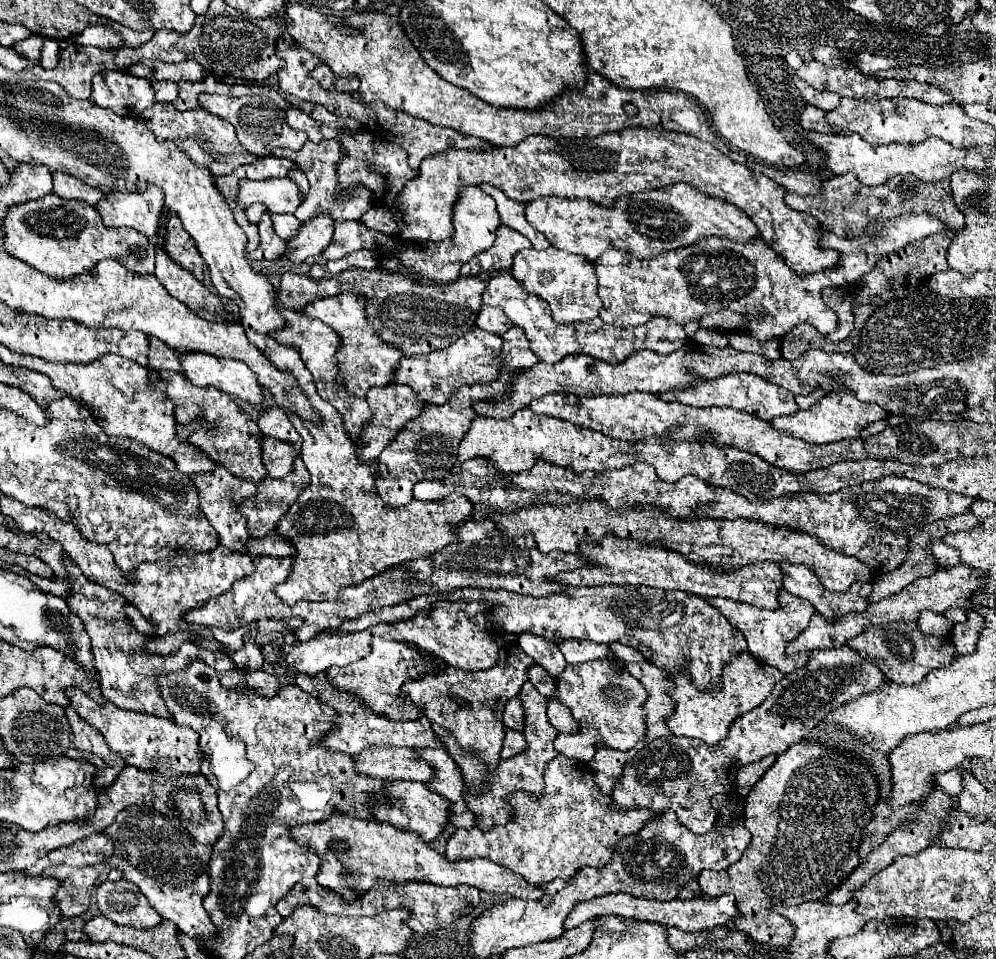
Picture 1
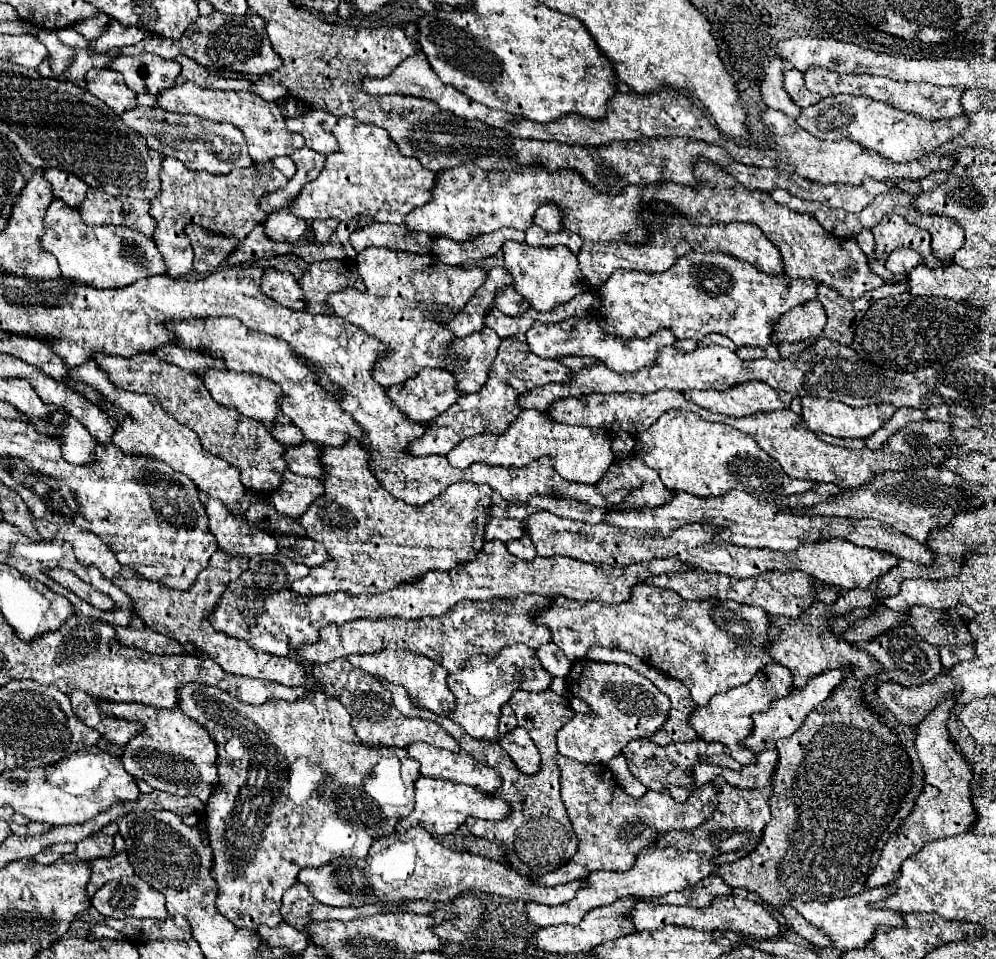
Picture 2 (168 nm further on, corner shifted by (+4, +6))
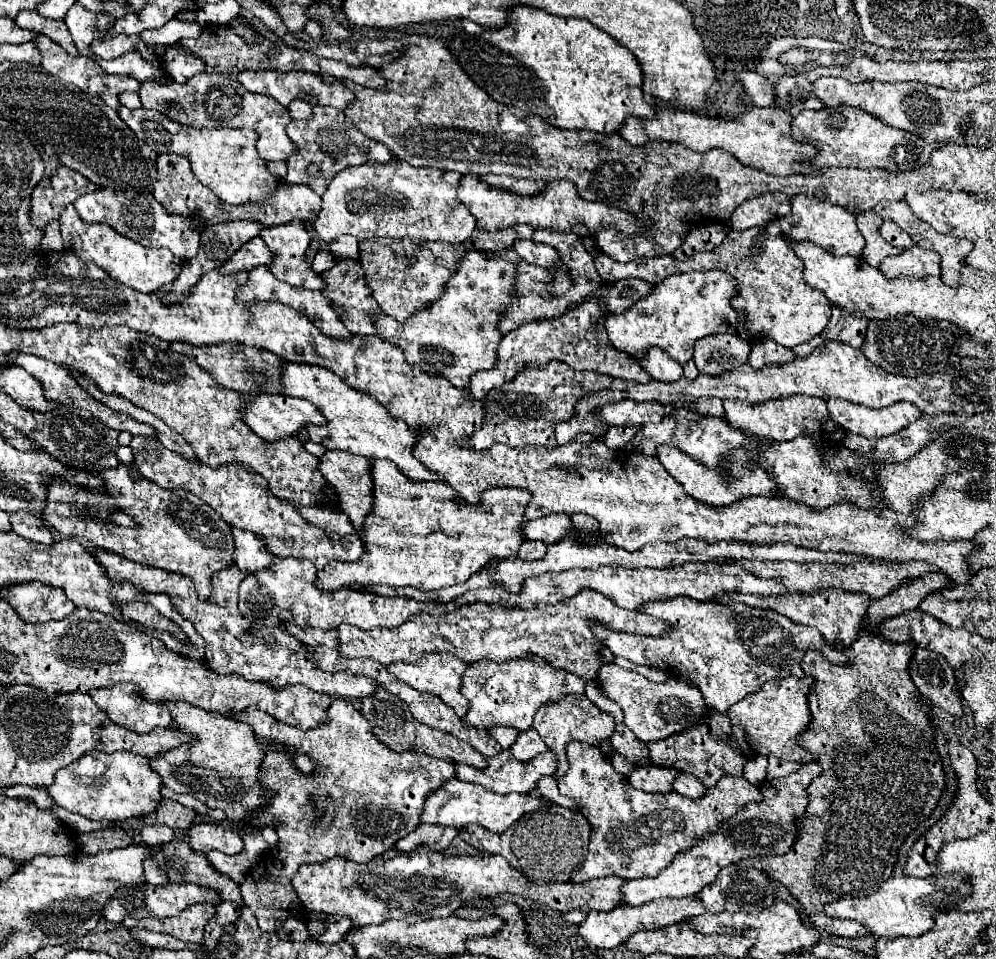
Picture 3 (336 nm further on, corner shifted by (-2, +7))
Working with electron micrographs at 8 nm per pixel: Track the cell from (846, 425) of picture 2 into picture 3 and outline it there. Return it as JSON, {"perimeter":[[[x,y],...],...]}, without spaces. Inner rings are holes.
{"perimeter":[[[830,397],[826,399],[826,407],[836,425],[862,437],[892,435],[922,415],[918,407],[904,401],[894,403],[890,407],[882,407],[882,409],[868,409],[862,405],[854,405],[854,403]]]}

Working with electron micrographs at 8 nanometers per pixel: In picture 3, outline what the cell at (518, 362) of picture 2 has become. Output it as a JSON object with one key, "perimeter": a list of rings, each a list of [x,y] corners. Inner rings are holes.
{"perimeter":[[[550,361],[544,367],[524,365],[516,377],[502,385],[500,389],[492,389],[484,399],[484,423],[478,431],[474,431],[462,445],[470,445],[474,449],[486,449],[494,443],[504,443],[510,447],[528,447],[528,445],[546,445],[554,447],[554,425],[570,419],[574,405],[580,397],[602,391],[610,387],[612,377],[592,373],[592,371],[574,371],[570,365],[562,361]]]}

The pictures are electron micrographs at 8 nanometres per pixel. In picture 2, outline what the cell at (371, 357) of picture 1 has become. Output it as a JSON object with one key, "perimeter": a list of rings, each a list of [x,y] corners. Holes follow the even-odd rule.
{"perimeter":[[[368,248],[356,256],[356,264],[368,292],[362,294],[349,287],[330,294],[328,302],[336,316],[364,328],[388,348],[388,358],[382,358],[374,368],[376,382],[390,388],[414,378],[422,368],[448,370],[452,358],[446,360],[444,350],[448,350],[456,336],[444,326],[440,316],[422,312],[418,304],[438,304],[448,306],[452,312],[460,312],[468,304],[468,298],[472,298],[472,294],[484,284],[488,272],[478,266],[448,266],[436,256],[414,256],[388,248]]]}

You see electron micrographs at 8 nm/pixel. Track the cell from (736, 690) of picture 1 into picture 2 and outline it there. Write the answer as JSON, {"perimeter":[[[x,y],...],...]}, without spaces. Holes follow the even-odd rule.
{"perimeter":[[[770,664],[764,668],[764,672],[758,672],[752,682],[744,684],[744,686],[738,686],[738,688],[732,688],[730,692],[726,694],[718,694],[712,698],[712,702],[708,706],[698,706],[694,710],[694,714],[690,716],[690,726],[698,732],[698,736],[706,742],[722,742],[726,748],[730,748],[730,754],[734,760],[738,760],[742,766],[748,766],[748,764],[756,764],[756,752],[744,748],[744,738],[746,734],[752,734],[752,714],[756,712],[764,712],[768,710],[768,706],[776,700],[776,698],[782,698],[784,694],[790,694],[792,690],[792,672],[788,668],[784,668],[782,664]]]}

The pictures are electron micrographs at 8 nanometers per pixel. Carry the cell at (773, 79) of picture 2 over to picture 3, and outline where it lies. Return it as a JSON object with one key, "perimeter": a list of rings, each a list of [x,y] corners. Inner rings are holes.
{"perimeter":[[[742,71],[738,75],[738,81],[744,85],[746,93],[752,97],[752,101],[758,107],[770,107],[770,105],[774,105],[774,101],[776,101],[774,89],[776,87],[766,77],[762,77],[756,71]]]}

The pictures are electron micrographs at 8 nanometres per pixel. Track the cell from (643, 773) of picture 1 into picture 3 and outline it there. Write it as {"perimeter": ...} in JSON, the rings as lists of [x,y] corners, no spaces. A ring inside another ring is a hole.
{"perimeter":[[[616,723],[616,729],[612,733],[612,745],[614,745],[616,753],[624,755],[624,759],[630,761],[634,767],[652,765],[648,745],[644,741],[638,741],[624,723]]]}

